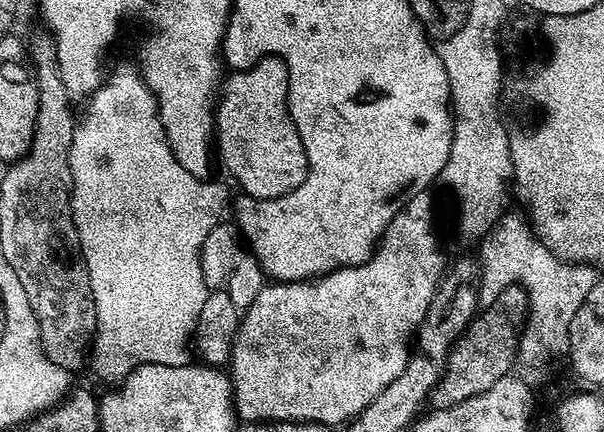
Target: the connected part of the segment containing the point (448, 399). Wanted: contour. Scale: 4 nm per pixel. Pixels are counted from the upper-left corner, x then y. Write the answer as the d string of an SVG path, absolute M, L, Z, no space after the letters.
M522 285L505 287L498 299L486 306L482 313L460 333L447 353L447 360L442 362L440 379L429 398L432 410L447 409L465 399L473 399L473 395L489 391L493 383L512 372L511 364L517 361L517 327L522 326L529 316L527 293Z

